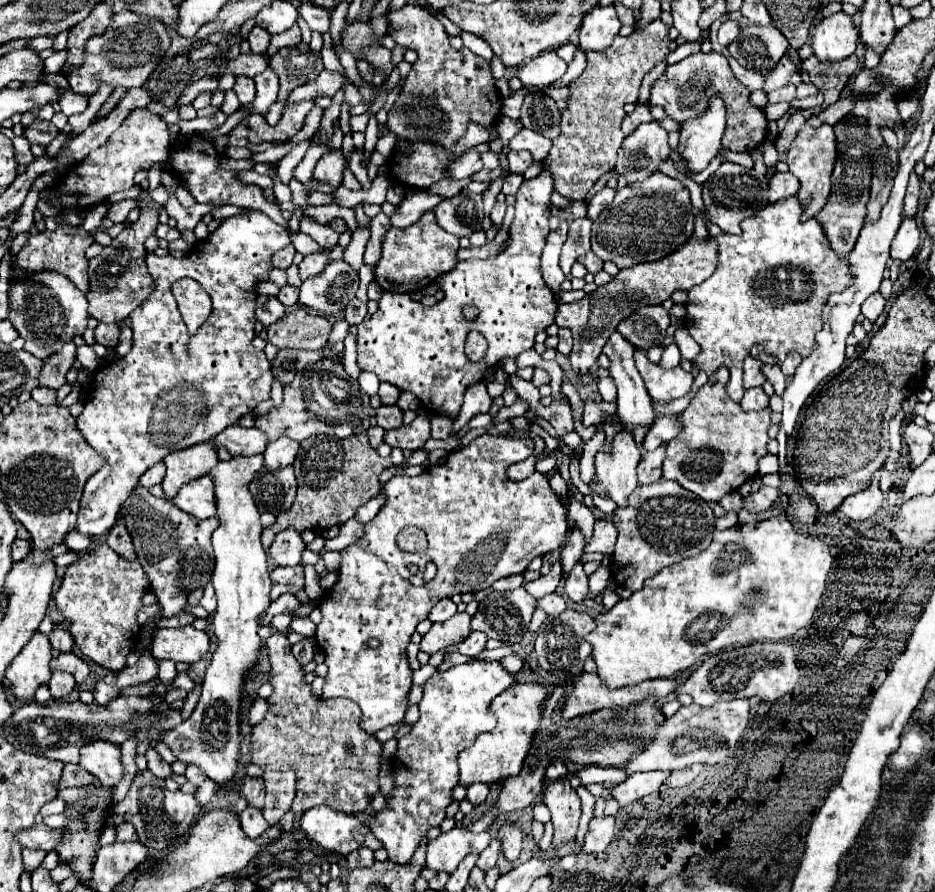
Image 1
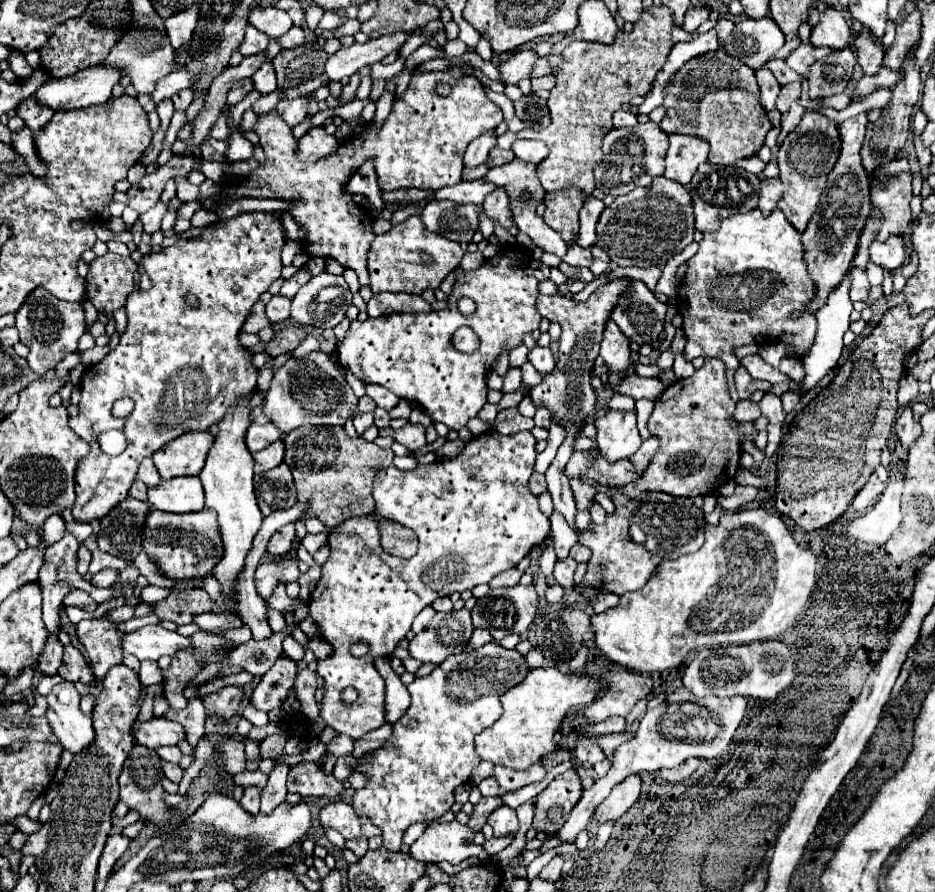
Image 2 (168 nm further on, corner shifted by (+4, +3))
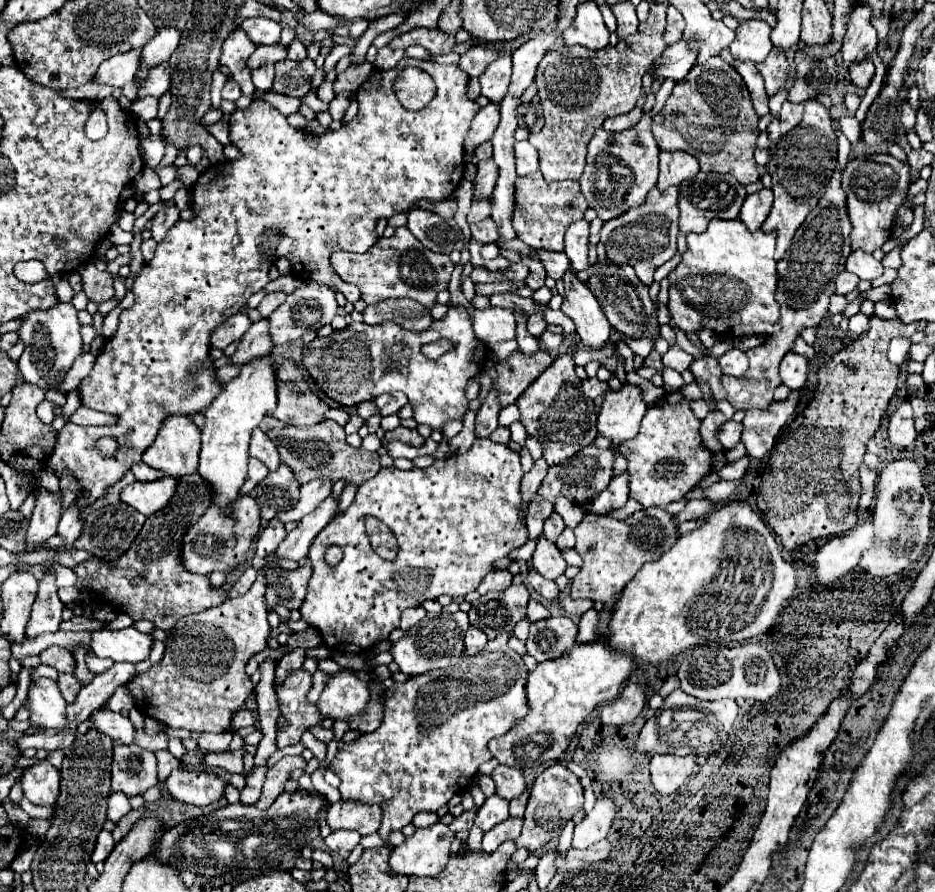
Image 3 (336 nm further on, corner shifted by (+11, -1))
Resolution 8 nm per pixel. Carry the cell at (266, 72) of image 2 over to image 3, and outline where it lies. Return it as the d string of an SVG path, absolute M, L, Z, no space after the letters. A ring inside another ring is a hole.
M262 65L260 69L252 71L252 81L258 91L268 91L274 79L274 65Z

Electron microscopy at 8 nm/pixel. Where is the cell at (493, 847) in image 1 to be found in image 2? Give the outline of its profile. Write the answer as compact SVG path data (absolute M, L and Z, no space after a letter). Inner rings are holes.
M505 835L505 837L493 837L493 839L489 839L489 841L485 841L483 843L483 849L487 851L487 853L491 853L491 855L495 855L495 853L499 853L499 851L503 851L511 841L513 841L513 837L515 835Z

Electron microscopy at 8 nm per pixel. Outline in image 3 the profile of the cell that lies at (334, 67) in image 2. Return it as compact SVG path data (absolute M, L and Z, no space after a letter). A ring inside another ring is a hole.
M410 29L402 35L396 35L388 43L388 47L390 49L406 49L410 45L422 45L432 55L440 55L440 53L450 53L454 43L456 43L454 35L446 35L438 29Z

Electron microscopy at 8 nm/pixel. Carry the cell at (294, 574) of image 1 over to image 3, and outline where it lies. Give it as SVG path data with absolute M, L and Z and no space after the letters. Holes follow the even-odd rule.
M248 567L248 569L238 577L238 581L234 583L234 587L232 587L232 591L230 591L230 597L244 595L244 593L252 587L254 581L256 581L256 569L254 569L254 567Z

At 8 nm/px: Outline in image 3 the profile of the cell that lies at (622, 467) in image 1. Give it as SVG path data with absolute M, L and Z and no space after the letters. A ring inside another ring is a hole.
M626 383L618 393L608 391L598 413L596 429L602 437L610 439L612 451L618 451L622 441L636 437L646 409L648 405L642 401L636 385Z

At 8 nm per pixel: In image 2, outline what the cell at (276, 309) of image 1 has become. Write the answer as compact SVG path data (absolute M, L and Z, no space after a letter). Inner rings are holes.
M257 301L249 313L249 317L245 319L245 325L241 327L241 331L245 333L259 333L263 327L269 327L269 321L265 317L265 305L261 301Z

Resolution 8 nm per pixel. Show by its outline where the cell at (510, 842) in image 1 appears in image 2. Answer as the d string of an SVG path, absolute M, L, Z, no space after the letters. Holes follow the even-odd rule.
M505 805L497 807L497 809L489 815L487 823L493 827L493 833L495 833L497 837L507 835L507 833L515 833L517 827L519 827L519 821L517 821L517 813L515 813L515 809L505 807Z

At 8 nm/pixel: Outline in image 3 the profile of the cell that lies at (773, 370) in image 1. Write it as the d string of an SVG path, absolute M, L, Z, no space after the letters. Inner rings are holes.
M732 349L728 353L724 353L720 359L720 367L724 371L724 375L732 375L732 377L744 377L748 371L748 357L744 351L740 349Z

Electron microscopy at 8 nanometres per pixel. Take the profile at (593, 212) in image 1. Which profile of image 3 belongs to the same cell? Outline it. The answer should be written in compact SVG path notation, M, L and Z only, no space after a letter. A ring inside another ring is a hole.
M582 219L568 227L566 231L566 255L572 261L576 271L584 271L590 267L588 263L588 229L590 225Z

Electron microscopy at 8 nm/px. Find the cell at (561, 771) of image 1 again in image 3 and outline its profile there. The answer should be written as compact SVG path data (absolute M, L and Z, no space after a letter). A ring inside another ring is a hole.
M498 765L492 773L492 779L496 783L496 793L506 801L512 801L522 791L526 791L526 781L520 769Z

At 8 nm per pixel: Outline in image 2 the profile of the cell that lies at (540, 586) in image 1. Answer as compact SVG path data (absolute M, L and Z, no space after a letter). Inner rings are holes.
M553 511L551 517L551 539L555 541L557 559L569 557L571 547L577 543L577 531L569 527L569 523L563 519L563 515L559 515L559 511Z

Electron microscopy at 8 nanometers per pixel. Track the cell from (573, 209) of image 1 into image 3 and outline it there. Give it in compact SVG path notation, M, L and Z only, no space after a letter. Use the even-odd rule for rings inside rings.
M536 171L522 177L516 185L516 199L520 199L520 207L516 207L516 219L512 219L516 235L534 249L564 251L564 233L568 225L582 219L584 211L588 209L588 203L580 193L578 181L546 183L540 171Z

